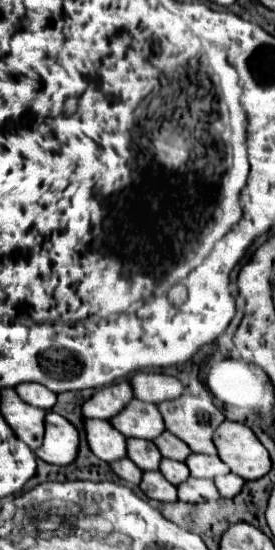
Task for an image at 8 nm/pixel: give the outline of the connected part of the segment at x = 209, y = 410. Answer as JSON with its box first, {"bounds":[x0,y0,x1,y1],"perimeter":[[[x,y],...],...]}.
{"bounds":[159,394,225,454],"perimeter":[[[183,394],[177,400],[161,402],[159,412],[167,424],[167,430],[181,438],[193,452],[217,454],[213,444],[213,432],[225,420],[215,408],[211,398]]]}

